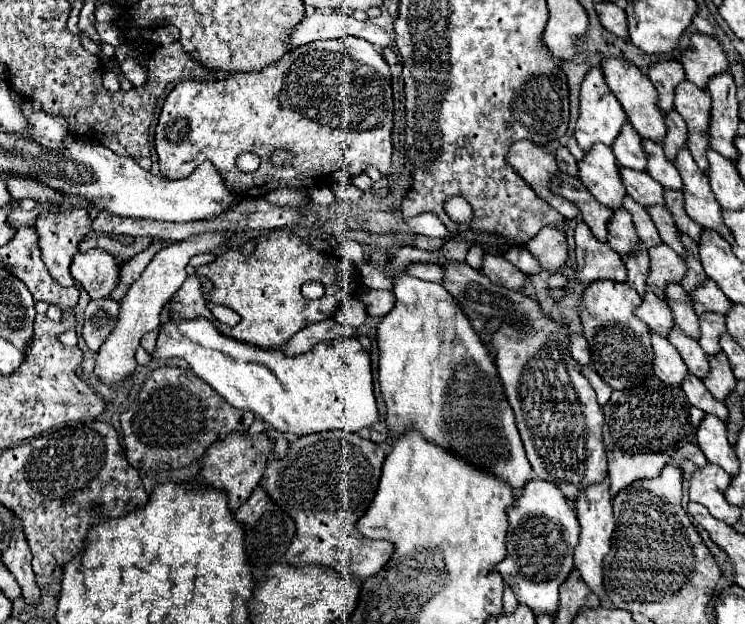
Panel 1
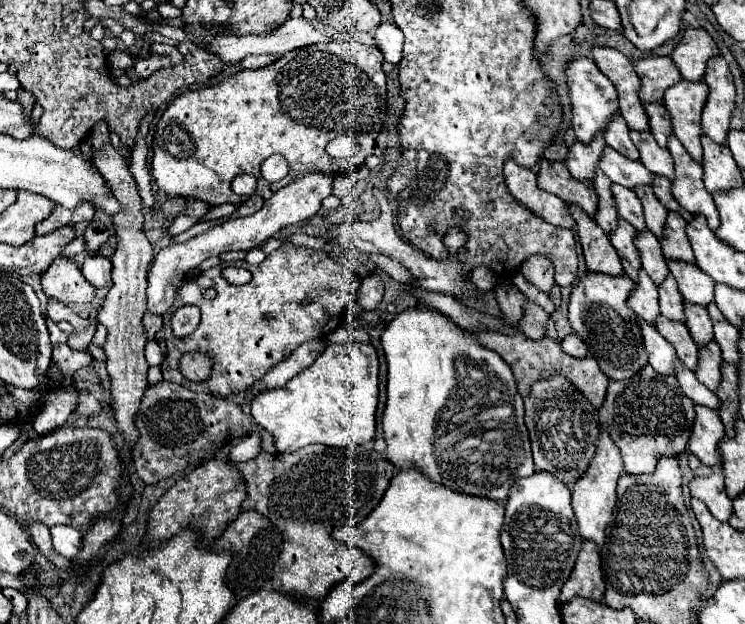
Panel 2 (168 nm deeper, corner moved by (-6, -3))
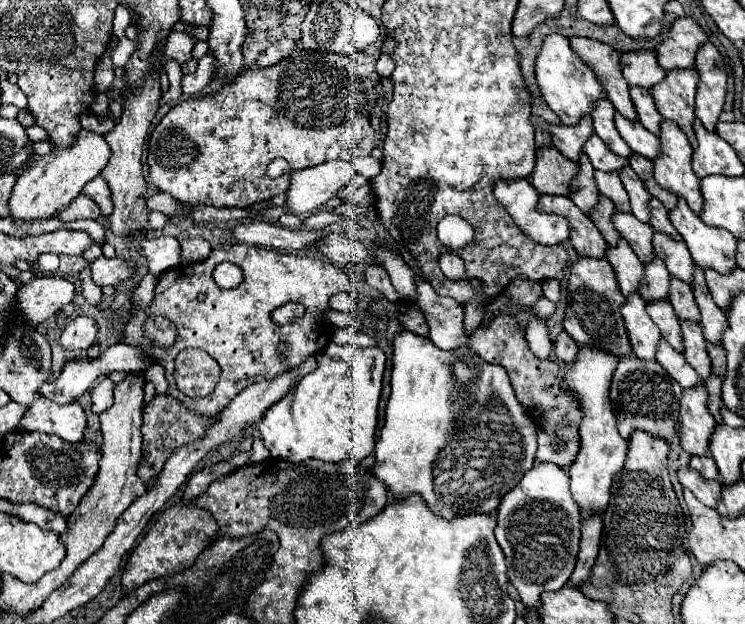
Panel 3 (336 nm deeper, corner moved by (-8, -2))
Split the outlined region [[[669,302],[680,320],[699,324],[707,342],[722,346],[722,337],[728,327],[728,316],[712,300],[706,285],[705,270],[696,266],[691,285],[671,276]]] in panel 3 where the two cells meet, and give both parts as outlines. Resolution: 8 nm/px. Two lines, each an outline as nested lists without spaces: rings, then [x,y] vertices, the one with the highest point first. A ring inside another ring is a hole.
[[[696,266],[691,286],[693,297],[695,297],[698,307],[700,307],[701,318],[699,325],[704,338],[711,345],[722,346],[722,337],[728,327],[728,316],[727,312],[722,311],[716,305],[716,302],[712,300],[711,293],[706,285],[705,270]]]
[[[671,276],[671,285],[669,286],[669,302],[672,305],[676,316],[683,321],[700,322],[700,307],[693,297],[692,286],[684,281]]]

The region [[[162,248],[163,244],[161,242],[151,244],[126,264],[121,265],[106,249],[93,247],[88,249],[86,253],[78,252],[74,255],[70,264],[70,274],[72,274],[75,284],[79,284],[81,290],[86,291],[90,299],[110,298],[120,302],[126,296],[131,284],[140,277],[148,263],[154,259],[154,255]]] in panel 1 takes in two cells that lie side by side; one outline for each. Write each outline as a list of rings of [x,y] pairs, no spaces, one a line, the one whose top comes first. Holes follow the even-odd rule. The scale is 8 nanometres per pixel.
[[[161,242],[154,243],[153,245],[151,244],[147,249],[138,253],[130,261],[126,262],[126,264],[120,265],[121,276],[118,280],[119,284],[116,286],[116,289],[110,293],[109,298],[118,302],[122,301],[126,296],[128,289],[131,287],[131,284],[140,277],[148,263],[154,259],[154,255],[162,248],[163,244]]]
[[[93,247],[86,253],[76,253],[70,264],[75,284],[86,291],[90,299],[109,298],[120,279],[121,263],[106,249]]]

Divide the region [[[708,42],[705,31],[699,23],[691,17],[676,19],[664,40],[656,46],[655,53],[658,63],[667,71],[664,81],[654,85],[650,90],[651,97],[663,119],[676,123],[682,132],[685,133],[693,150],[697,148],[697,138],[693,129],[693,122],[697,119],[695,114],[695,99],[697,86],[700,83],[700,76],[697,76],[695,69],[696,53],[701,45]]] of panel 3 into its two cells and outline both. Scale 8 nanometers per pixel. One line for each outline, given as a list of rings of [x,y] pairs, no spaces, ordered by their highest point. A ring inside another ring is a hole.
[[[691,17],[676,19],[664,40],[656,46],[658,63],[665,71],[695,68],[696,53],[708,42],[705,31]]]
[[[695,68],[672,69],[664,81],[654,85],[651,97],[663,119],[676,123],[685,133],[693,150],[697,148],[697,138],[693,129],[695,99],[700,76]]]

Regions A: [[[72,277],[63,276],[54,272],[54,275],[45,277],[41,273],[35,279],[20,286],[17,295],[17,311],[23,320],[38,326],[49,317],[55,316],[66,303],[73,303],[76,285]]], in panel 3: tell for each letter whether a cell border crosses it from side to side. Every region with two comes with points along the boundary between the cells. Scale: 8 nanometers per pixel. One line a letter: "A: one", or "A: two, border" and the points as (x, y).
A: one

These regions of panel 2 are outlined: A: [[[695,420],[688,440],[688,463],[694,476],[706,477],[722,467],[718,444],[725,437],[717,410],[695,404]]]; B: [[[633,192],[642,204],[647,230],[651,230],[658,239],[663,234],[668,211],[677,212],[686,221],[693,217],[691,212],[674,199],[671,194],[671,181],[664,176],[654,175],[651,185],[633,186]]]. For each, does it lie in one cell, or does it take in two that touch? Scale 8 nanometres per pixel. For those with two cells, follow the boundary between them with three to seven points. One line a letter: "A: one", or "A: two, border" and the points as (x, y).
A: two, border (688, 452), (705, 465), (710, 465), (714, 469)
B: two, border (651, 185), (650, 189), (655, 197), (669, 210)

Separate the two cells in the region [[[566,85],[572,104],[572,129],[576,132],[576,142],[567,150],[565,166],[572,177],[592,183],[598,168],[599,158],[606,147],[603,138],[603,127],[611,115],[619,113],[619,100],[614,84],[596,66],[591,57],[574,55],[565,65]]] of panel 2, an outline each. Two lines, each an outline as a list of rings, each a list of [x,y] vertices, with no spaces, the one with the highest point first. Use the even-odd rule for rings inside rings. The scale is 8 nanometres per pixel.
[[[574,55],[565,65],[566,85],[572,104],[572,129],[576,132],[577,140],[588,143],[597,132],[603,133],[607,119],[619,113],[619,100],[614,84],[596,66],[591,57]]]
[[[600,132],[594,134],[588,143],[576,140],[567,150],[565,166],[569,174],[582,182],[592,183],[599,158],[606,146],[603,133]]]

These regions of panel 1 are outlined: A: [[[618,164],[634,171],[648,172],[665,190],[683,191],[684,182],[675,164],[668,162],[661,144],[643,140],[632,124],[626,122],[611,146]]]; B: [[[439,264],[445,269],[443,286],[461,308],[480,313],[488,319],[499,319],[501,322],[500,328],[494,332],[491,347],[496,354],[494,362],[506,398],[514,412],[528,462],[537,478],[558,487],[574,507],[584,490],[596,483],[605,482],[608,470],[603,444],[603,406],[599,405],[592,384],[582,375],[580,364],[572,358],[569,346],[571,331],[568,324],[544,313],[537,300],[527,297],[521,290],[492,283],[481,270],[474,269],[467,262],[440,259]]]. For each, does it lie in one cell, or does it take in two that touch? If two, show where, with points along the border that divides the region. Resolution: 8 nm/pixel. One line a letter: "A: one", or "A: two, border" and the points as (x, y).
A: two, border (643, 140), (642, 146), (647, 156), (646, 171)
B: one

